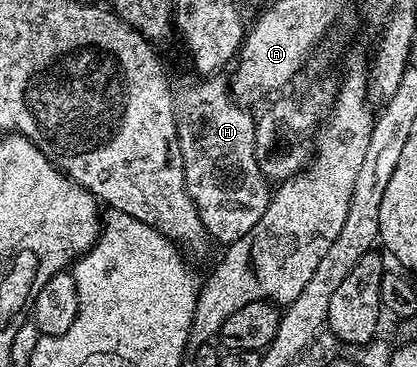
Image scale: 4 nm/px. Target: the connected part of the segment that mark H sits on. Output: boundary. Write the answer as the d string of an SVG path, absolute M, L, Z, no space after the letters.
M213 75L208 79L197 79L194 85L189 85L186 89L177 89L175 93L175 100L173 102L173 110L175 111L175 119L177 120L177 138L179 139L179 147L183 155L183 167L185 168L185 186L189 192L189 197L195 203L195 207L199 211L199 219L203 219L203 227L209 232L210 238L214 242L222 241L228 243L230 241L237 241L243 235L247 235L247 231L251 231L251 227L255 227L255 223L259 223L259 219L263 219L263 211L267 211L269 206L269 199L271 196L271 185L264 174L261 173L259 163L256 162L256 125L254 114L248 113L250 111L244 104L238 103L228 84L225 85L220 81L220 76Z

